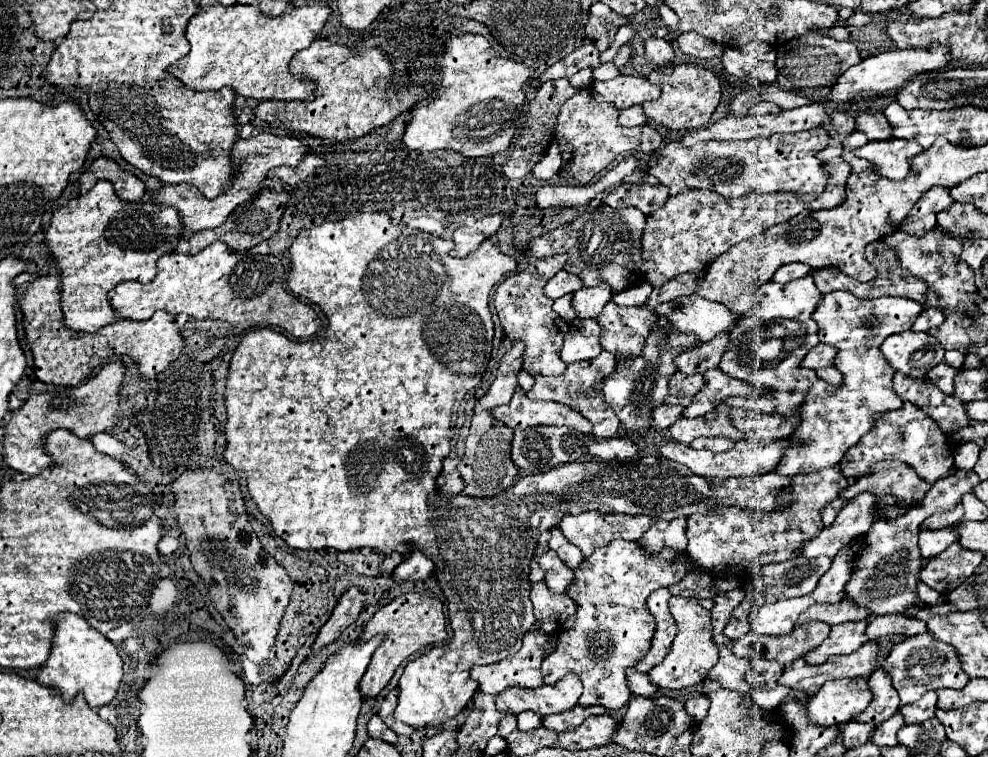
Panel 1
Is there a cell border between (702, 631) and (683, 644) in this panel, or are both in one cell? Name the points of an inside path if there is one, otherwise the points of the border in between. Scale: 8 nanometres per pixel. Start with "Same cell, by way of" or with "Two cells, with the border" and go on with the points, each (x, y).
Same cell, by way of (693, 637)

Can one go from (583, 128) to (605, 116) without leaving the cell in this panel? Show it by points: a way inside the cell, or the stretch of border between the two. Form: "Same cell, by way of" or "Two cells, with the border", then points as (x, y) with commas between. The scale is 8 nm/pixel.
Same cell, by way of (596, 130)

